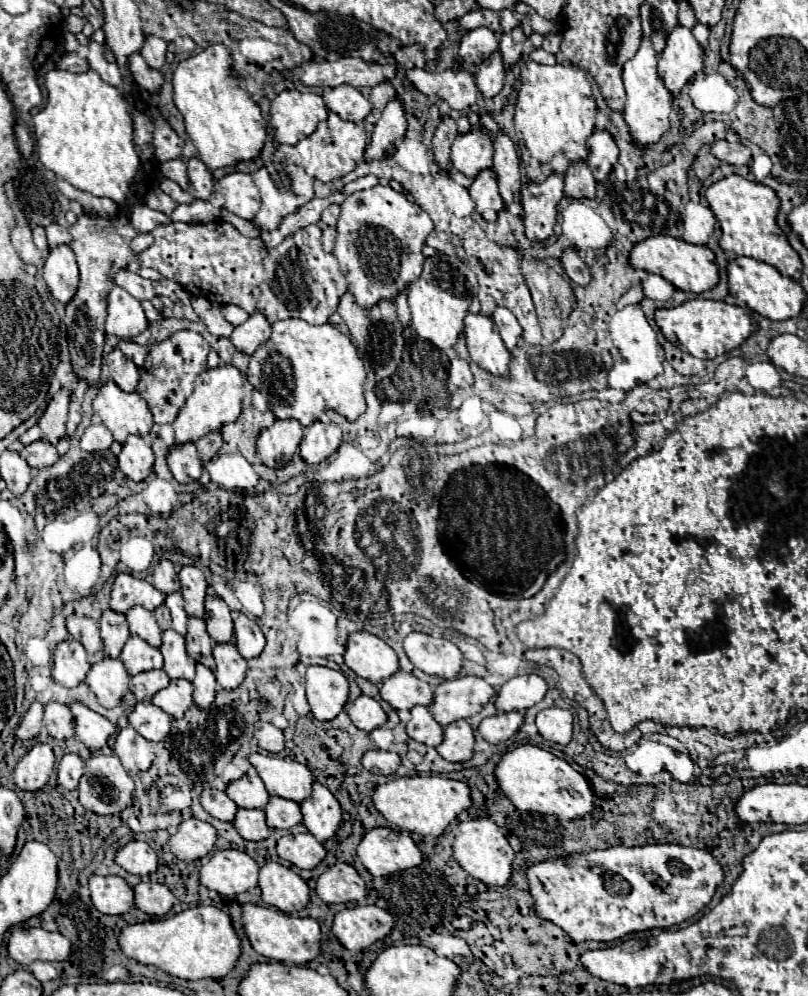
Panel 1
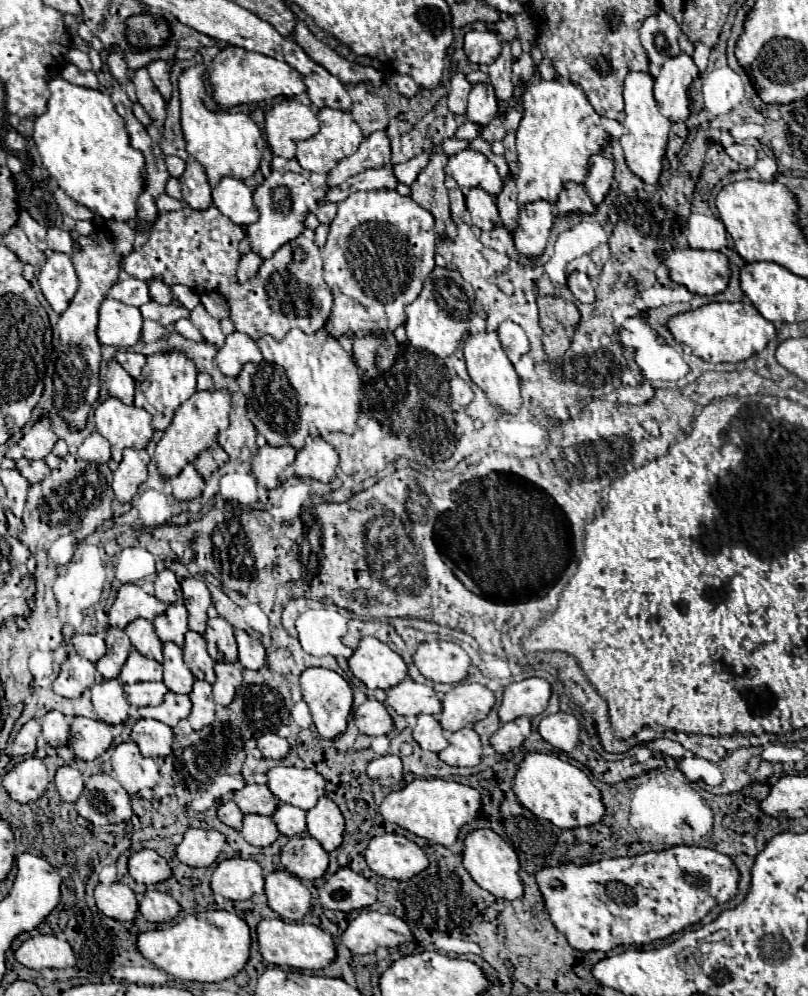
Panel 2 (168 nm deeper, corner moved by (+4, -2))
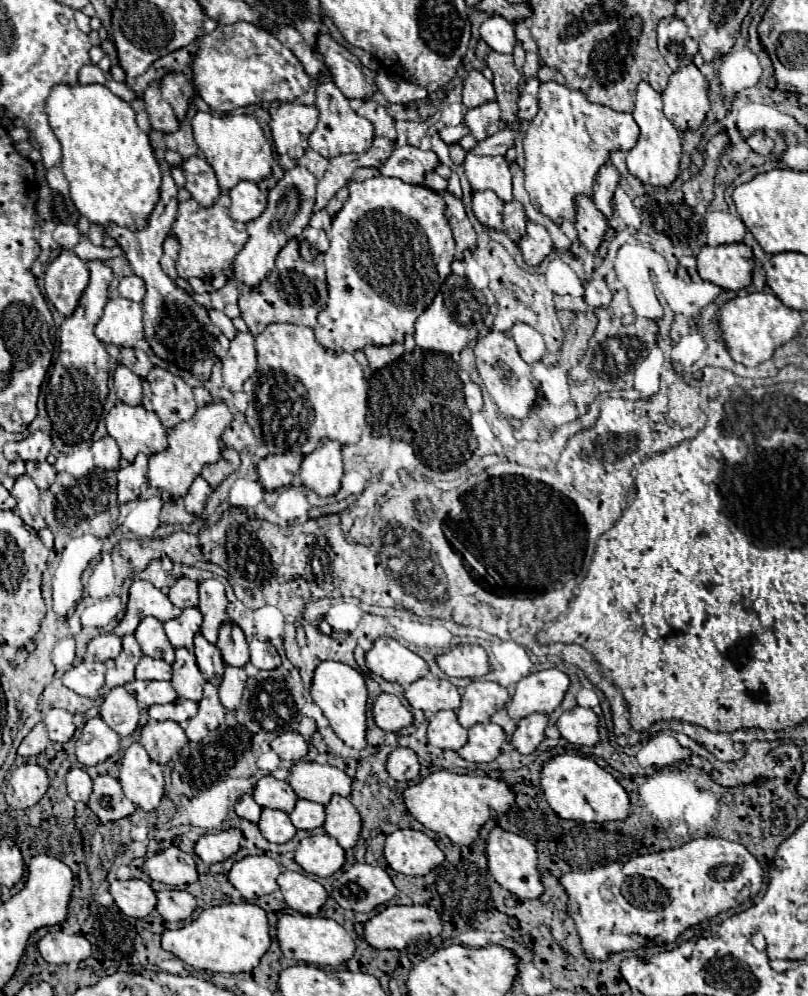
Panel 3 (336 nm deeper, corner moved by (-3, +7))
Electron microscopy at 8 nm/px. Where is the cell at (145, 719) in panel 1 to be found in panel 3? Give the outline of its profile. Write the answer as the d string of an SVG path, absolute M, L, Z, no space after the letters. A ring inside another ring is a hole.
M173 720L163 722L147 722L141 728L141 746L147 750L147 754L157 762L169 762L189 740L183 732L183 728Z

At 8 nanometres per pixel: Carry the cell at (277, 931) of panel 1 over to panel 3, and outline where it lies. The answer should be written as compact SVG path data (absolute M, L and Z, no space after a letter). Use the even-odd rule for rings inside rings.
M283 914L277 922L277 940L279 940L281 952L287 958L307 962L307 964L317 964L317 966L339 966L339 964L347 962L355 952L353 938L345 932L345 928L339 926L337 922L333 922L329 918L321 918L321 916Z

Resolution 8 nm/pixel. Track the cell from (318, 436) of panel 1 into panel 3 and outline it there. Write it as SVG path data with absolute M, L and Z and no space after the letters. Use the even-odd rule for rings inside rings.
M323 438L317 448L303 458L299 476L301 482L319 496L337 494L343 476L341 444L337 440Z

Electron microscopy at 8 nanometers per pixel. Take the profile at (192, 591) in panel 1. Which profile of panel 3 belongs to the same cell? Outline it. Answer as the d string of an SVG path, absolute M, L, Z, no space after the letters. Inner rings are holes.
M207 578L199 582L199 610L203 614L201 634L215 644L219 626L225 622L227 598L223 592L223 584L215 578Z

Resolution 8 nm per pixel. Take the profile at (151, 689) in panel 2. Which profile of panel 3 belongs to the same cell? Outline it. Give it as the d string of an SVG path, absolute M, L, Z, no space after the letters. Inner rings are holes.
M131 680L125 684L127 692L131 692L139 704L153 706L153 704L167 704L177 698L171 682L157 682L157 680Z

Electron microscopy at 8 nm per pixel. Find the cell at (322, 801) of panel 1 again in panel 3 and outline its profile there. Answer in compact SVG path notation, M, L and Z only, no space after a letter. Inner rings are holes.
M333 794L329 804L325 806L325 824L323 824L325 832L329 836L333 836L339 846L353 848L357 838L359 838L359 830L361 830L361 818L355 810L355 806L351 804L351 800Z

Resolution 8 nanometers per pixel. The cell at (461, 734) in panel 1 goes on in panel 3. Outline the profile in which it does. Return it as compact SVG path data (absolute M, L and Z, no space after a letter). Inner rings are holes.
M479 722L471 726L467 732L469 732L467 744L457 750L457 754L463 760L491 762L499 756L501 744L505 740L505 732L501 730L501 726L491 724L491 722Z

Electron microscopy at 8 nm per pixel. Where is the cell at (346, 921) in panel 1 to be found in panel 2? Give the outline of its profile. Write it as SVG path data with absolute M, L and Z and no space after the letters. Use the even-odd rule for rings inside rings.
M362 911L356 919L350 921L348 929L344 931L342 935L342 943L356 955L368 955L368 953L374 953L376 947L398 947L398 945L404 945L408 941L412 941L414 935L412 935L412 929L408 927L406 921L402 921L400 917L396 915L382 915L378 911Z

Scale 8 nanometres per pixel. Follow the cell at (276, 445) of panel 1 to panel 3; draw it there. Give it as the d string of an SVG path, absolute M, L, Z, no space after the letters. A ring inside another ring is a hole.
M285 452L285 454L269 454L257 464L259 482L265 490L275 490L281 486L293 484L293 478L301 464L301 454Z

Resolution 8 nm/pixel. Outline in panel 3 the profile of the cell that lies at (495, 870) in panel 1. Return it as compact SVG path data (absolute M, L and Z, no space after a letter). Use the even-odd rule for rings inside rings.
M495 826L489 832L485 854L489 862L489 872L505 890L509 890L511 894L519 898L539 898L543 894L543 884L537 872L537 850L533 848L533 844L529 844L527 838L505 832L503 828Z

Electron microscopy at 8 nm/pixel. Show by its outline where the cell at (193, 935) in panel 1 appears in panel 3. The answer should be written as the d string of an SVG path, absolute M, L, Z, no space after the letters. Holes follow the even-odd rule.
M223 904L205 908L195 920L177 930L165 930L161 948L185 964L209 972L249 972L271 944L267 914L255 904Z

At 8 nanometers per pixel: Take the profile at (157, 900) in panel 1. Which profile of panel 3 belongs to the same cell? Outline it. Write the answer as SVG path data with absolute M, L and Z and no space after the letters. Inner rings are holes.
M161 890L157 892L157 912L167 922L185 920L197 908L195 898L187 890Z

